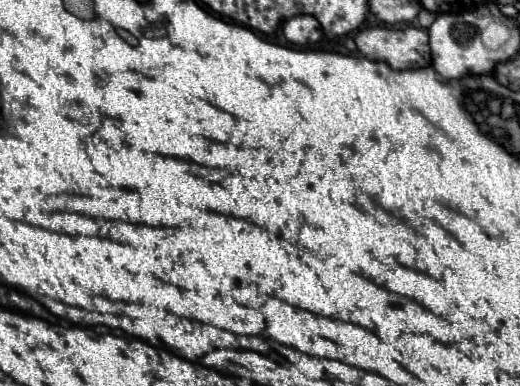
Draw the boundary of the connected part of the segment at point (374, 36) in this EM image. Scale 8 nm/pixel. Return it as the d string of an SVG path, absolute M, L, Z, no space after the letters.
M366 28L356 34L356 46L366 58L386 62L392 70L430 66L428 34L418 28Z

